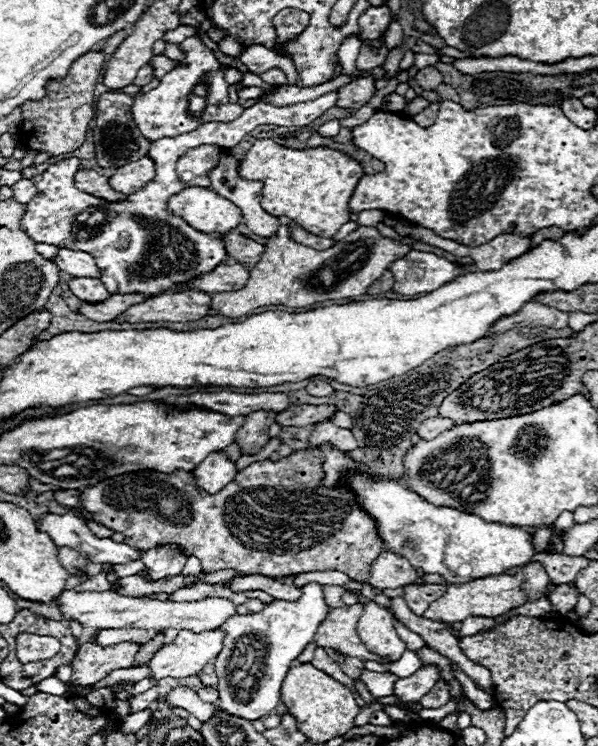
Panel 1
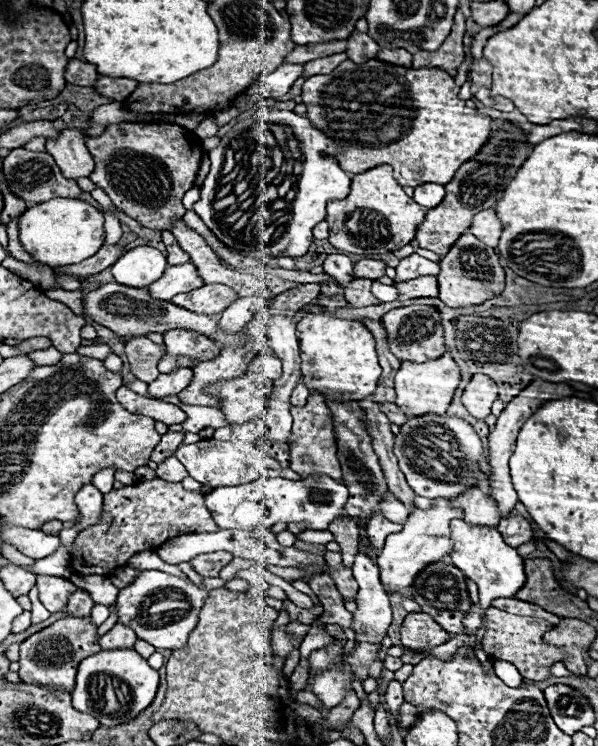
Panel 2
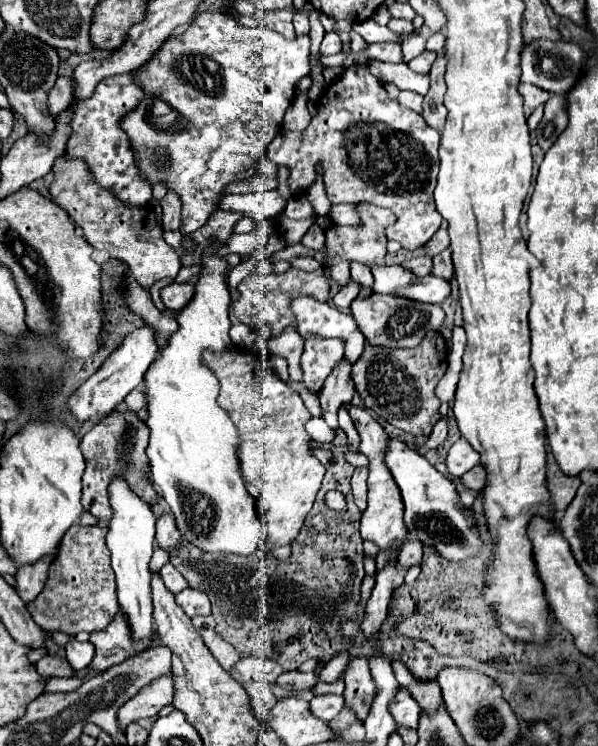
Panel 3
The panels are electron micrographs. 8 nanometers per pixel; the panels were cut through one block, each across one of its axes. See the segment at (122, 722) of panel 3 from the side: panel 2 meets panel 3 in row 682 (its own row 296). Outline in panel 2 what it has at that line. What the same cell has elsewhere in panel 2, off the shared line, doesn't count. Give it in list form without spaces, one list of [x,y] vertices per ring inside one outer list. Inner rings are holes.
[[[184,262],[178,266],[168,266],[164,274],[154,280],[154,284],[148,286],[150,296],[158,300],[170,300],[176,294],[190,292],[192,288],[200,288],[202,280],[196,272],[196,266],[192,262]]]

